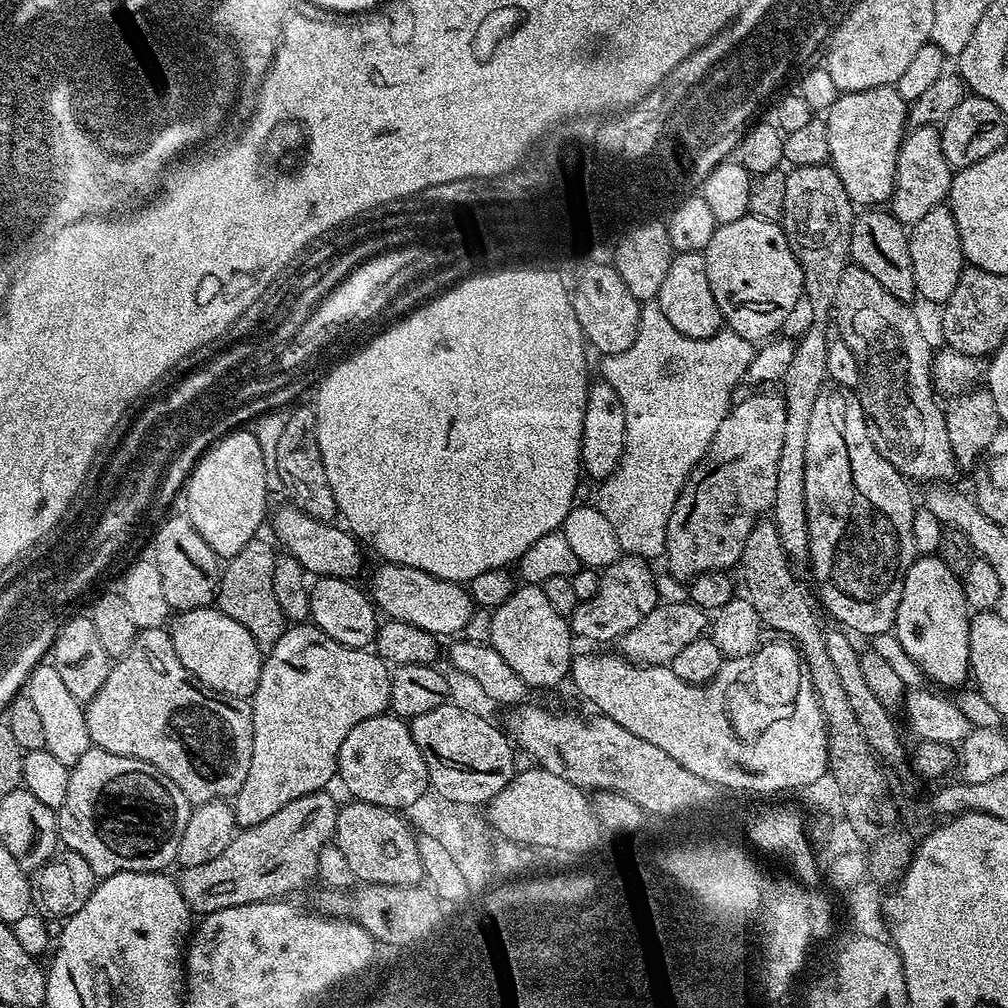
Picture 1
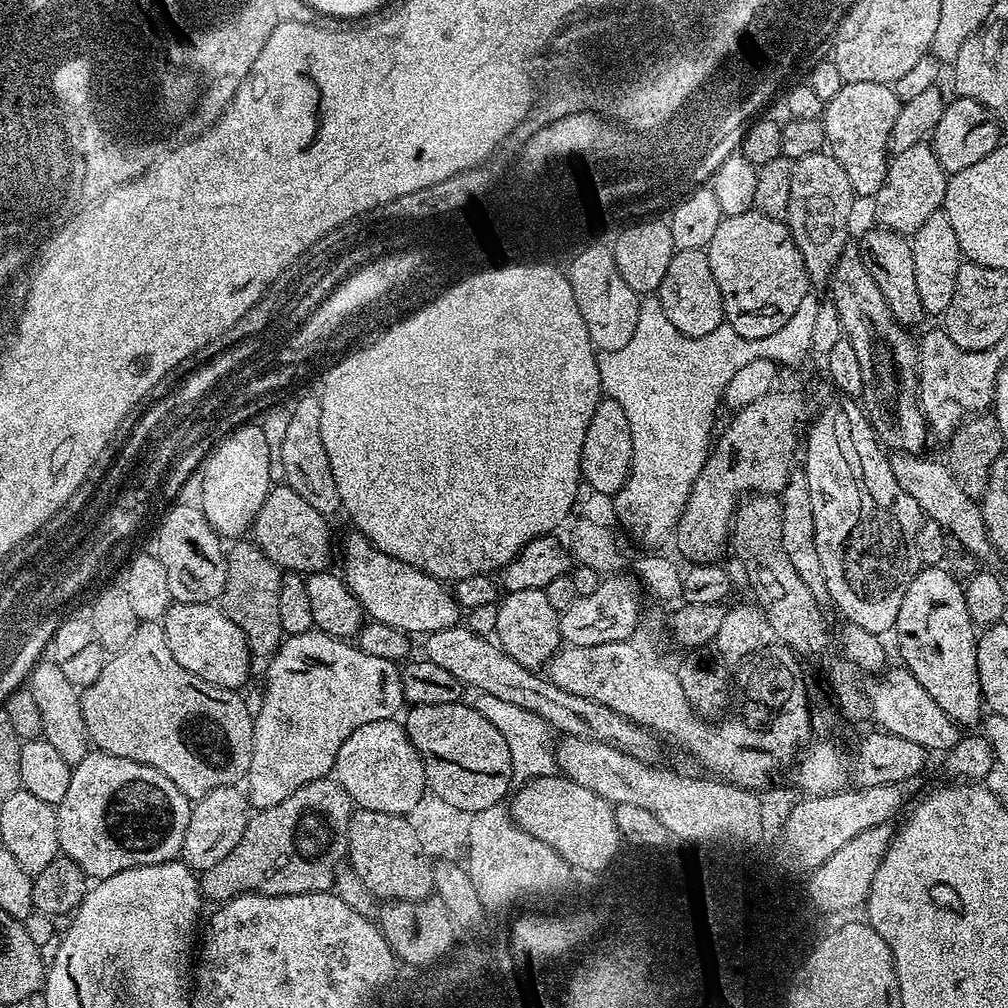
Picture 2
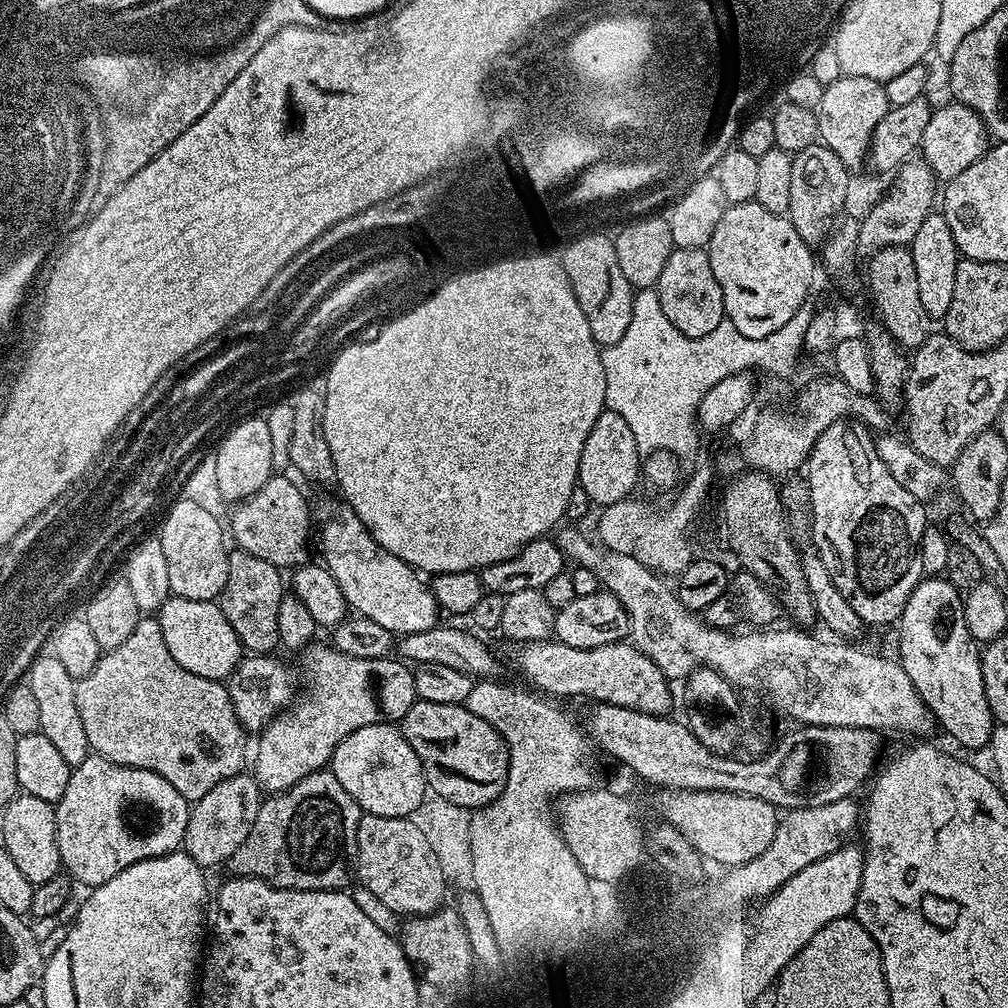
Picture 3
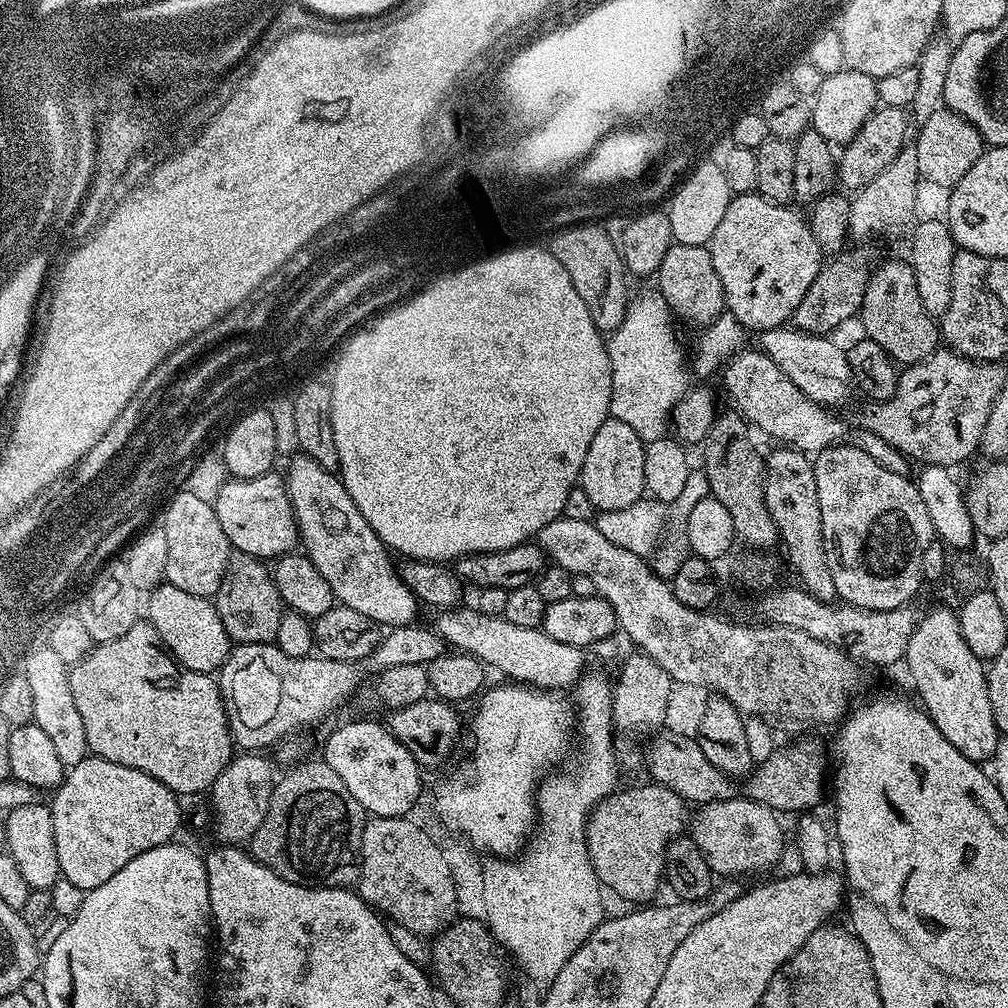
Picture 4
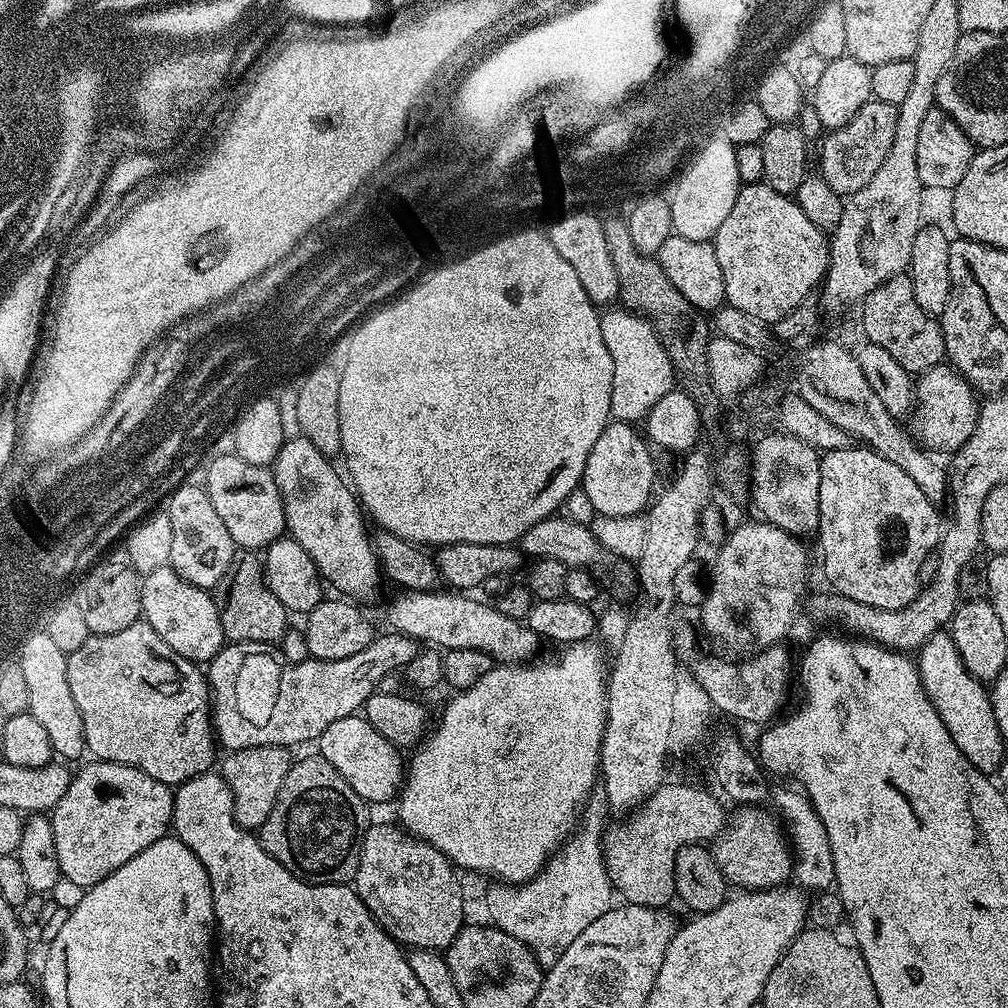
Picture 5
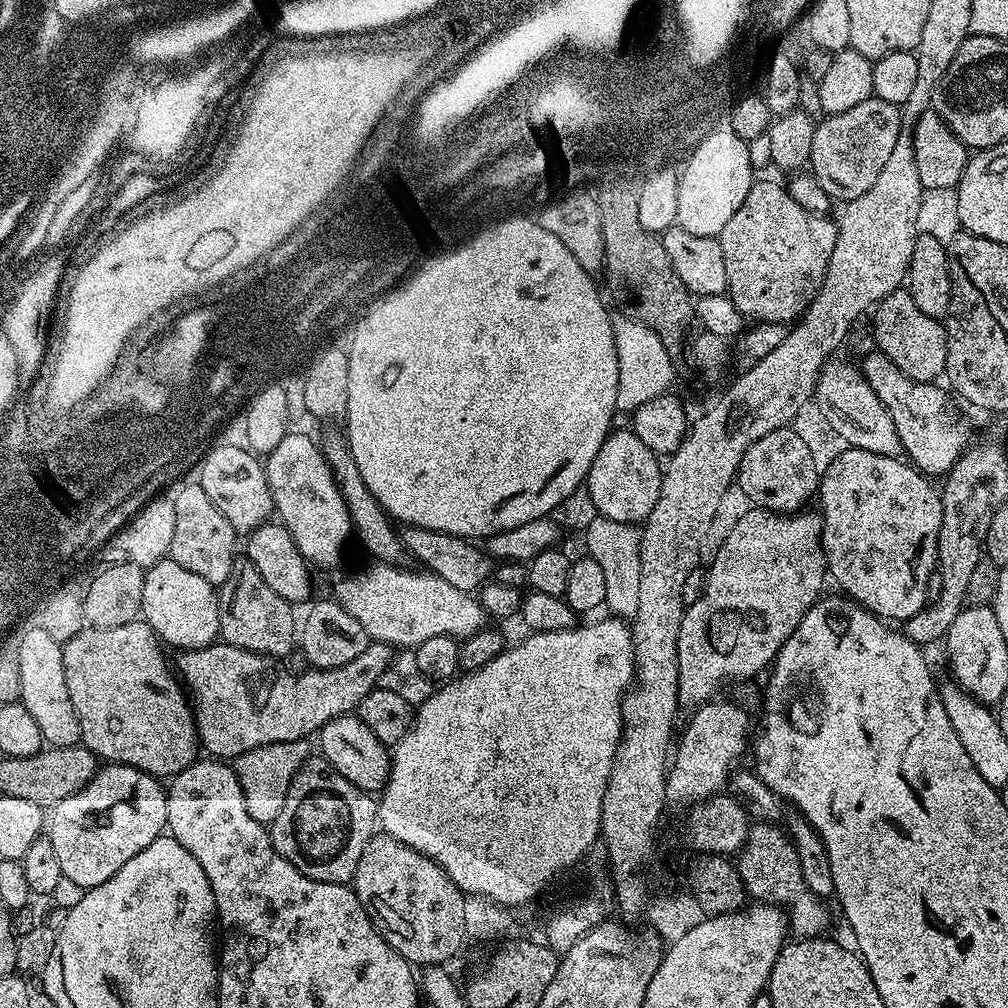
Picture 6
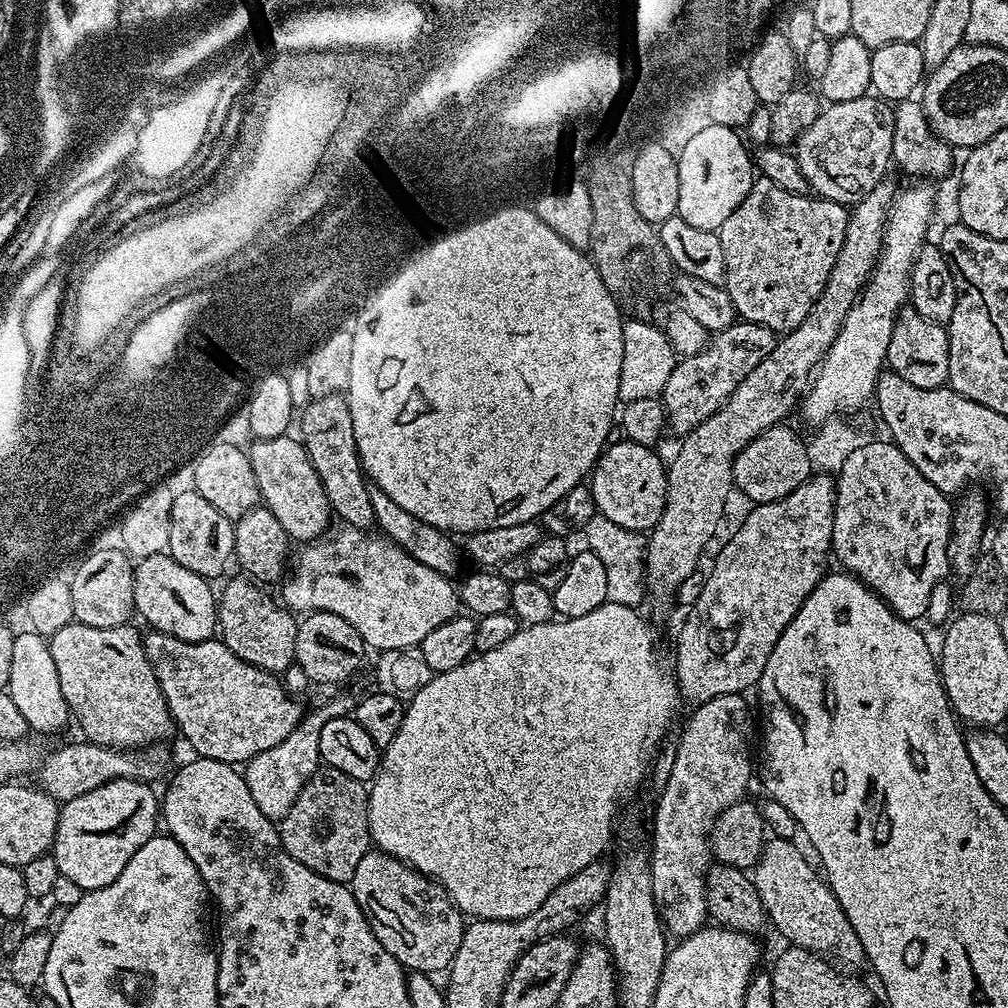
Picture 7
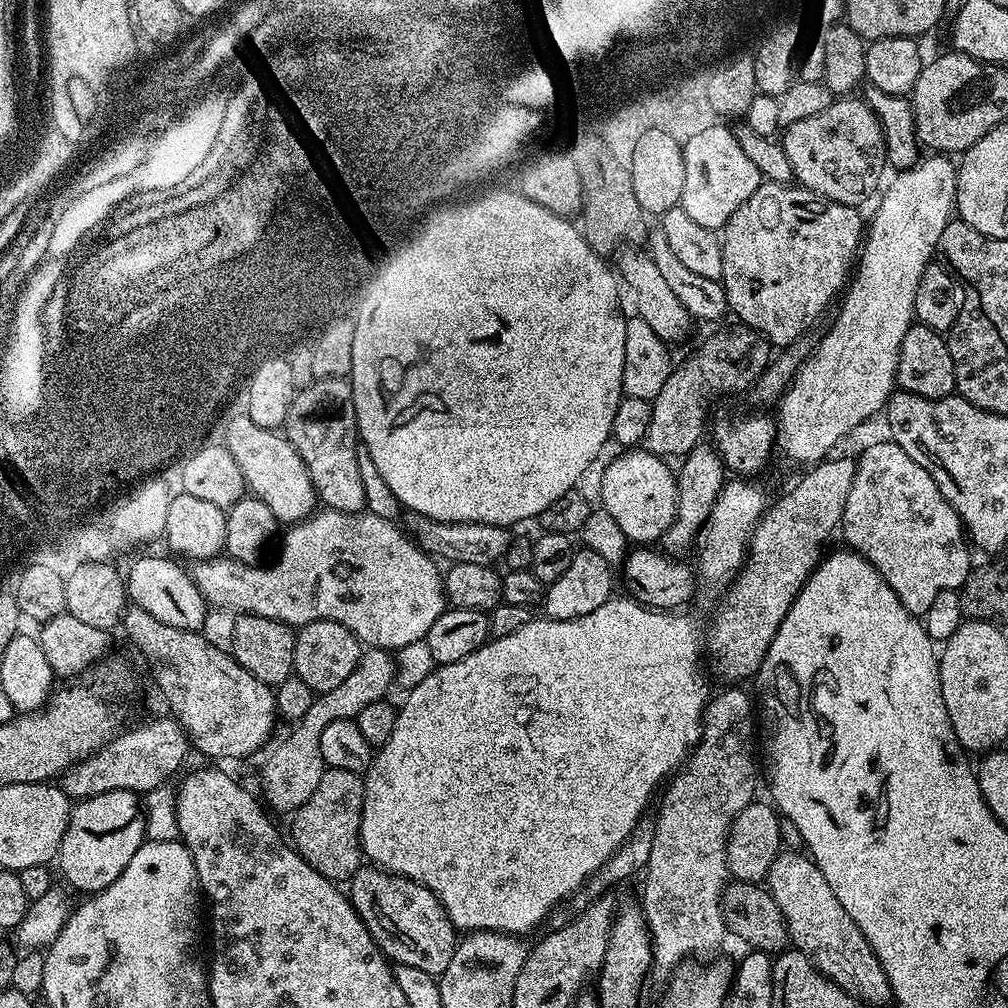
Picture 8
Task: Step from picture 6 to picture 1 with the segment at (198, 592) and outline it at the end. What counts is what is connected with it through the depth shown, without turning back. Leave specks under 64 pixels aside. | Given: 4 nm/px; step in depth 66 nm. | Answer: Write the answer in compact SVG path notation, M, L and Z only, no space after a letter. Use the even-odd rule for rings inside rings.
M219 607L195 608L179 613L170 624L174 650L182 658L182 666L194 674L204 685L222 696L251 697L258 686L262 653L250 638L250 630L234 622Z

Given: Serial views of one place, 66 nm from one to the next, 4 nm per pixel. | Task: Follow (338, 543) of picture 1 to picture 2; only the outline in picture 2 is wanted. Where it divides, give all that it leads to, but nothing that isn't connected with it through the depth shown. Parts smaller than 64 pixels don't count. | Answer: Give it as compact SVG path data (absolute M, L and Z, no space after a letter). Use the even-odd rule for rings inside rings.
M276 486L269 491L268 497L262 502L262 506L252 522L250 532L254 537L254 543L258 545L261 552L266 554L266 558L270 558L276 563L277 568L311 574L323 572L331 565L328 563L332 560L332 532L328 529L328 524L329 521L326 517L318 514L318 510L314 510L314 506L310 506L310 502L306 502L306 498L298 498L298 494L294 494L292 488Z

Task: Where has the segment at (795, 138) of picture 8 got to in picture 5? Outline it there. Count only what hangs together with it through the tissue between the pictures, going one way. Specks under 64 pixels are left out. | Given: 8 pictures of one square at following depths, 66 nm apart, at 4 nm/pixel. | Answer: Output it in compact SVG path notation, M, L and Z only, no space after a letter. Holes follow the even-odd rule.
M871 99L866 106L859 110L846 124L846 126L838 129L831 129L824 137L820 150L820 174L824 180L836 193L841 196L849 196L856 193L874 178L875 171L882 166L882 162L886 160L887 151L890 150L891 143L894 142L894 133L897 130L897 108L895 104L884 103L881 100Z

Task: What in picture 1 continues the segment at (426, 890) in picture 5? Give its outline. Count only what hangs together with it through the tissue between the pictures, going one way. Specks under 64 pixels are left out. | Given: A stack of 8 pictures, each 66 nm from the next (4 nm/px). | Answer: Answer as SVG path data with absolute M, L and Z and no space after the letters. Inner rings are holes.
M353 799L347 803L340 808L336 819L334 846L342 850L357 881L403 888L419 885L425 875L413 825L399 811L391 808Z

